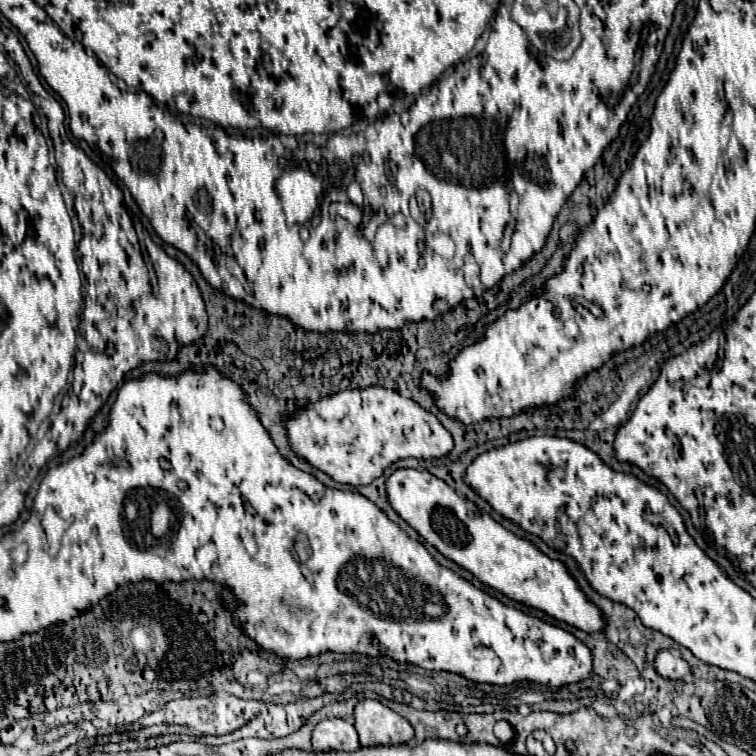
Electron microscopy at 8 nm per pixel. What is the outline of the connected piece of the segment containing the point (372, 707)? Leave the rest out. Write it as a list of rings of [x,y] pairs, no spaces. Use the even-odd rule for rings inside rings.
[[[378,699],[360,701],[356,705],[354,719],[362,747],[406,745],[414,739],[412,725]]]

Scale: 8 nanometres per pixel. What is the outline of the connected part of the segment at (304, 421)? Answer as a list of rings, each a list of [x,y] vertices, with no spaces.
[[[384,387],[344,389],[300,409],[286,423],[298,457],[328,473],[338,483],[368,485],[392,463],[416,457],[438,459],[454,449],[452,435],[430,411]]]

